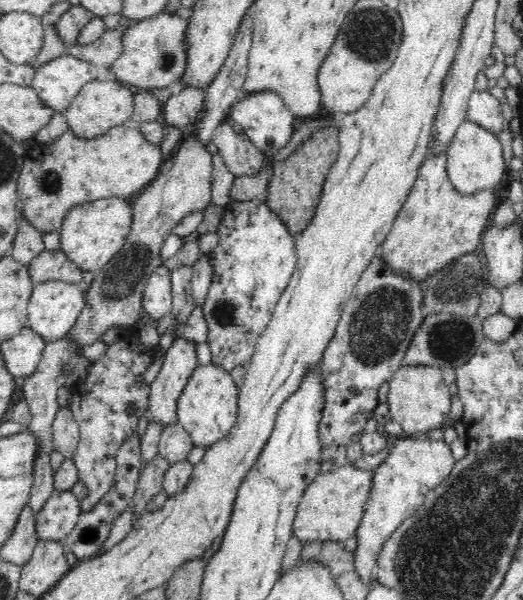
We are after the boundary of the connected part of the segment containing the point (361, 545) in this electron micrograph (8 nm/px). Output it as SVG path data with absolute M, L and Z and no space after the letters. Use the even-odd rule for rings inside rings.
M403 436L392 439L391 443L386 460L373 470L369 500L363 506L363 519L355 534L356 549L353 559L355 559L355 571L359 573L363 583L375 584L376 560L383 543L407 518L418 512L427 492L441 484L457 462L450 444L443 439L430 440L425 436Z

